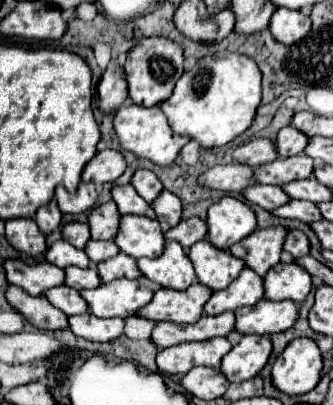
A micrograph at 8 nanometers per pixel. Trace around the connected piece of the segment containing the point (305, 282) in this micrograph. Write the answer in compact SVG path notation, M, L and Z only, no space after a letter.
M279 262L263 280L265 300L293 300L303 302L311 290L311 276L297 264Z

